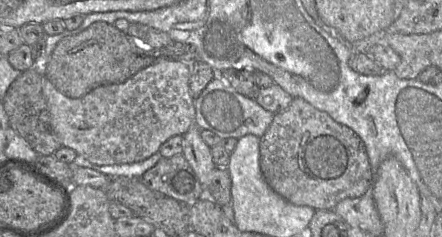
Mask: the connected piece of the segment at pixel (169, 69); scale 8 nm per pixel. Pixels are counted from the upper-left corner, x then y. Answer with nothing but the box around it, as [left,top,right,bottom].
[43,59,195,165]

